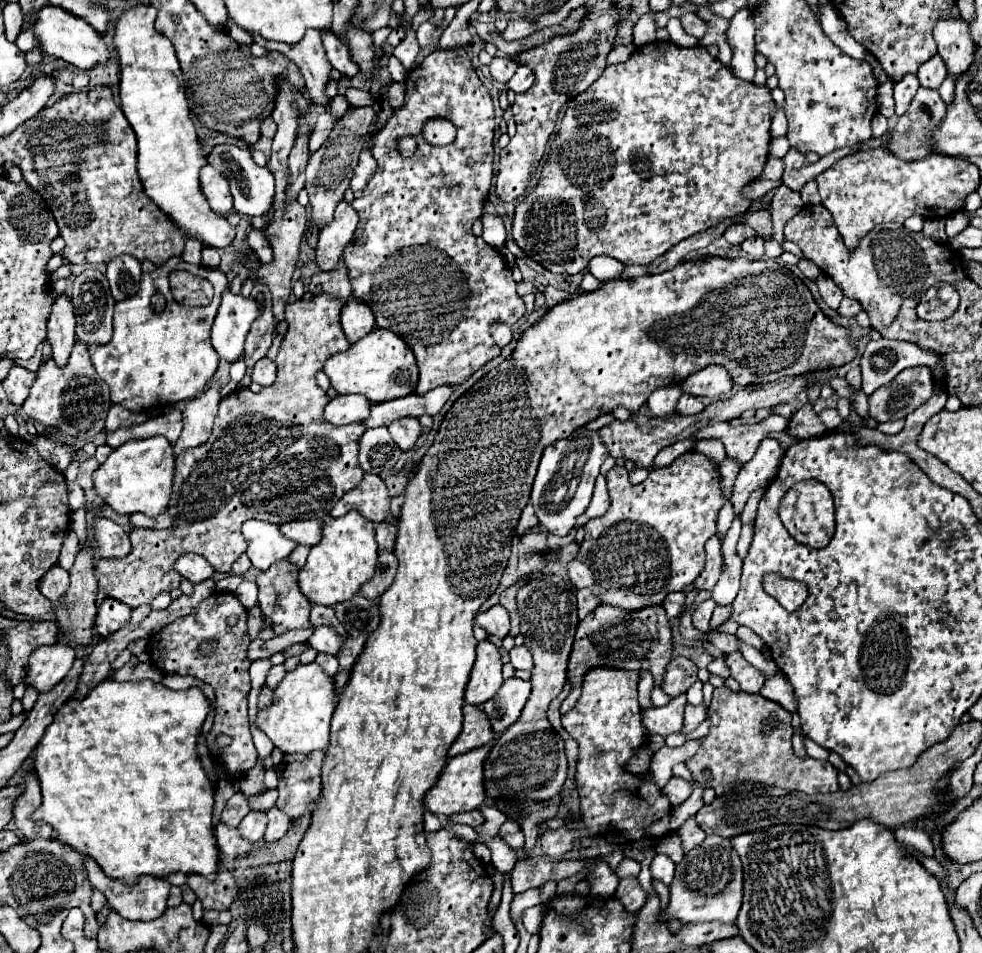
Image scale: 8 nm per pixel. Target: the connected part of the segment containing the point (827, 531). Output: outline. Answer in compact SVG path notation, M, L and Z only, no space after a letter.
M801 481L796 483L782 499L779 509L779 517L793 539L797 539L803 545L821 549L825 547L835 531L835 509L833 509L833 497L829 489L819 481Z

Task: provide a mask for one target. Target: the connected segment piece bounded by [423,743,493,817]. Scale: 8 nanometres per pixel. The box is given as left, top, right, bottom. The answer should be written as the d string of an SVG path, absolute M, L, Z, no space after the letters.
M487 743L483 747L477 747L475 751L467 751L463 755L451 757L447 761L447 765L443 767L439 779L435 781L435 785L427 791L423 805L427 811L431 811L433 815L445 815L451 817L455 813L463 813L463 811L473 811L479 809L479 805L485 799L485 791L483 791L483 761L487 757L487 751L493 747L493 743Z

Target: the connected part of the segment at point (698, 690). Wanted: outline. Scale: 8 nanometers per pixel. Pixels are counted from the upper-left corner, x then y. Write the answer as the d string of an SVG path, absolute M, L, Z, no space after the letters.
M697 680L686 692L687 702L692 705L702 705L703 699L703 684Z

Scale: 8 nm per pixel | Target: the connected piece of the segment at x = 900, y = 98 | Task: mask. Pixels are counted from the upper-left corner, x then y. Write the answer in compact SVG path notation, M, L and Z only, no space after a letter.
M905 75L905 79L893 81L893 97L895 97L897 115L903 115L907 111L907 105L911 103L917 87L919 87L919 81L915 75Z

